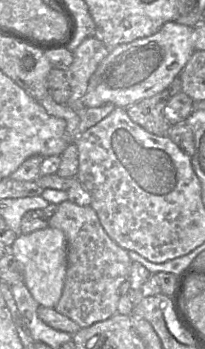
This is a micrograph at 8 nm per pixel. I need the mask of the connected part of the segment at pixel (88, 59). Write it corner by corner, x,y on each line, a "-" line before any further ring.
92,36
84,39
73,51
73,62
65,72
71,87
67,105
76,112
87,108
81,102
81,98
87,91
90,77
101,61
107,57
110,49
102,40

